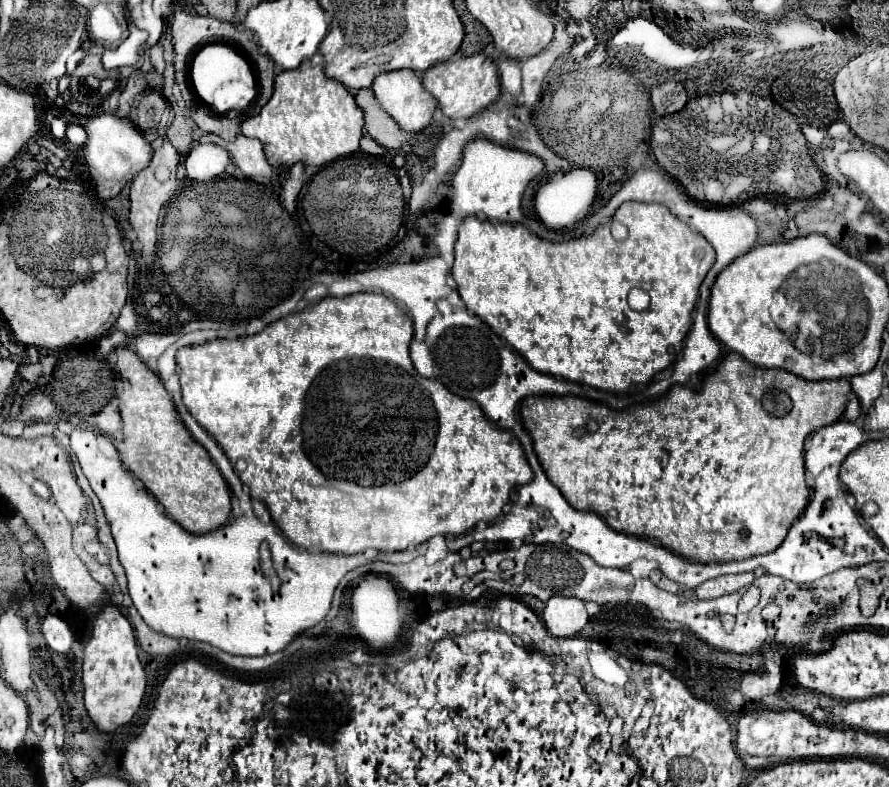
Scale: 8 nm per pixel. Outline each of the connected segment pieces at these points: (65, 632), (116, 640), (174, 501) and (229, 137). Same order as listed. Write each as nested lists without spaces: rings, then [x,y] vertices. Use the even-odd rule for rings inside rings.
[[[47,615],[43,619],[43,637],[49,645],[49,649],[53,649],[55,653],[67,653],[71,649],[71,643],[75,639],[69,623],[65,619],[61,619],[59,615]]]
[[[113,605],[103,607],[93,619],[91,639],[85,647],[83,685],[87,713],[103,733],[113,733],[121,725],[127,725],[143,701],[147,677],[137,655],[135,631],[127,617],[121,615],[121,611]]]
[[[117,347],[117,369],[121,373],[123,391],[119,393],[119,411],[123,417],[125,441],[115,443],[125,467],[133,469],[133,475],[143,481],[145,489],[155,495],[155,499],[165,507],[167,515],[175,519],[183,529],[193,533],[207,533],[223,527],[231,517],[231,491],[219,473],[217,465],[211,461],[207,449],[193,441],[191,433],[185,429],[169,393],[165,391],[161,379],[127,347]]]
[[[209,107],[191,109],[191,117],[193,117],[193,121],[197,123],[199,129],[203,129],[207,133],[215,133],[215,135],[223,137],[225,141],[235,141],[239,125],[247,115],[249,115],[249,111],[243,111],[243,115],[237,117],[237,111],[217,113]]]

